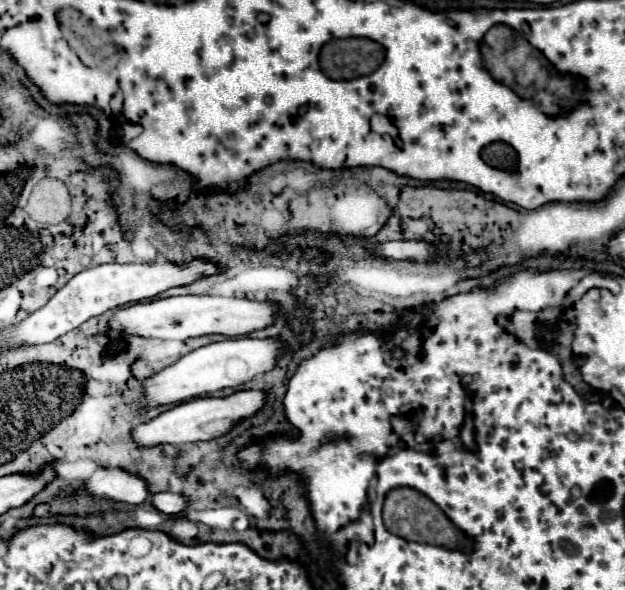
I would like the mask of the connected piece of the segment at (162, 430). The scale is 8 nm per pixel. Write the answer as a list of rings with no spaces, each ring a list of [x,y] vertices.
[[[240,390],[232,392],[224,398],[196,398],[190,402],[176,404],[168,412],[162,412],[158,418],[140,424],[134,428],[134,438],[140,446],[156,446],[156,444],[188,444],[198,440],[212,440],[220,438],[228,430],[232,430],[240,420],[256,416],[266,404],[268,392],[266,390]]]

